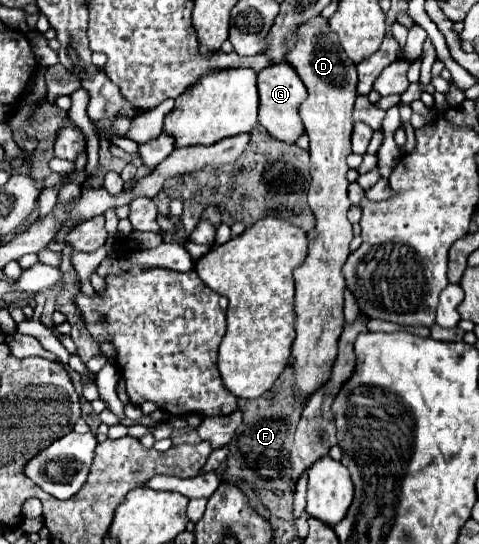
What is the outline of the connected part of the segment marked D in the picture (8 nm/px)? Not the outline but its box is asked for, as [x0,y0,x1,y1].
[285,16,357,398]

